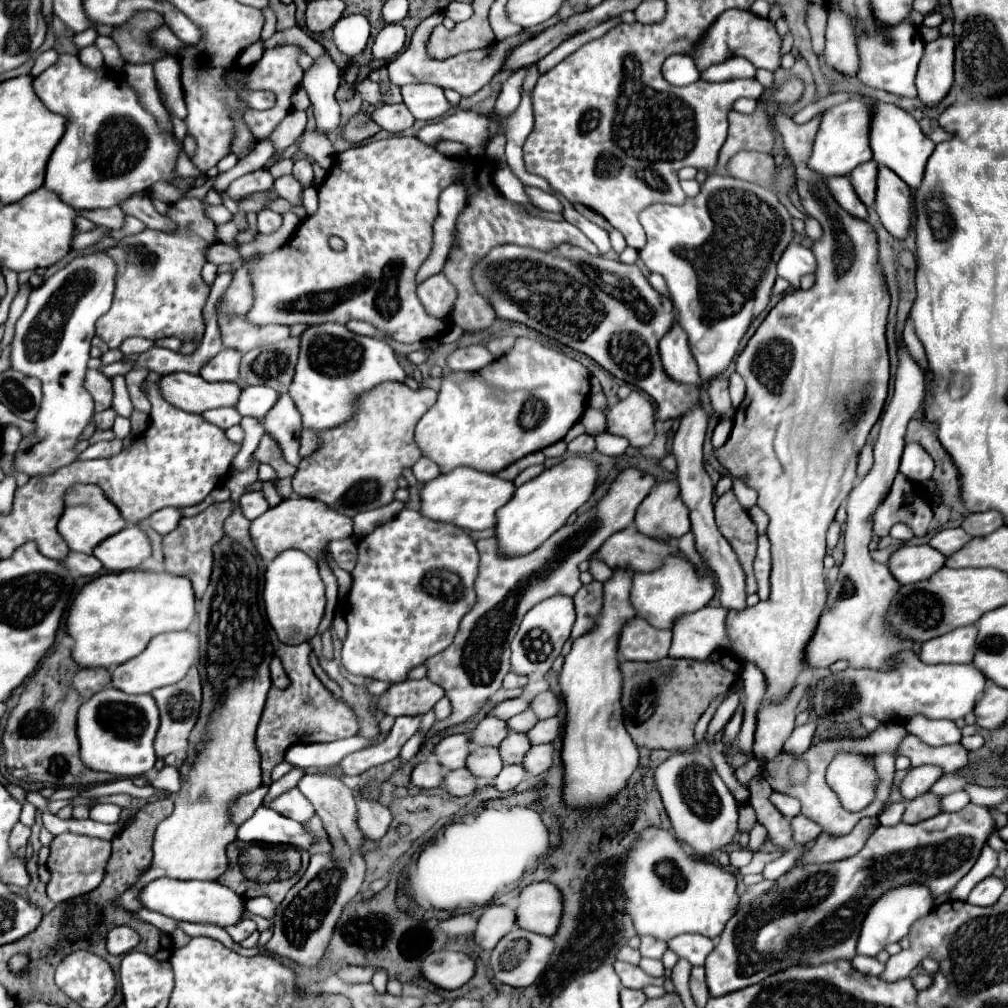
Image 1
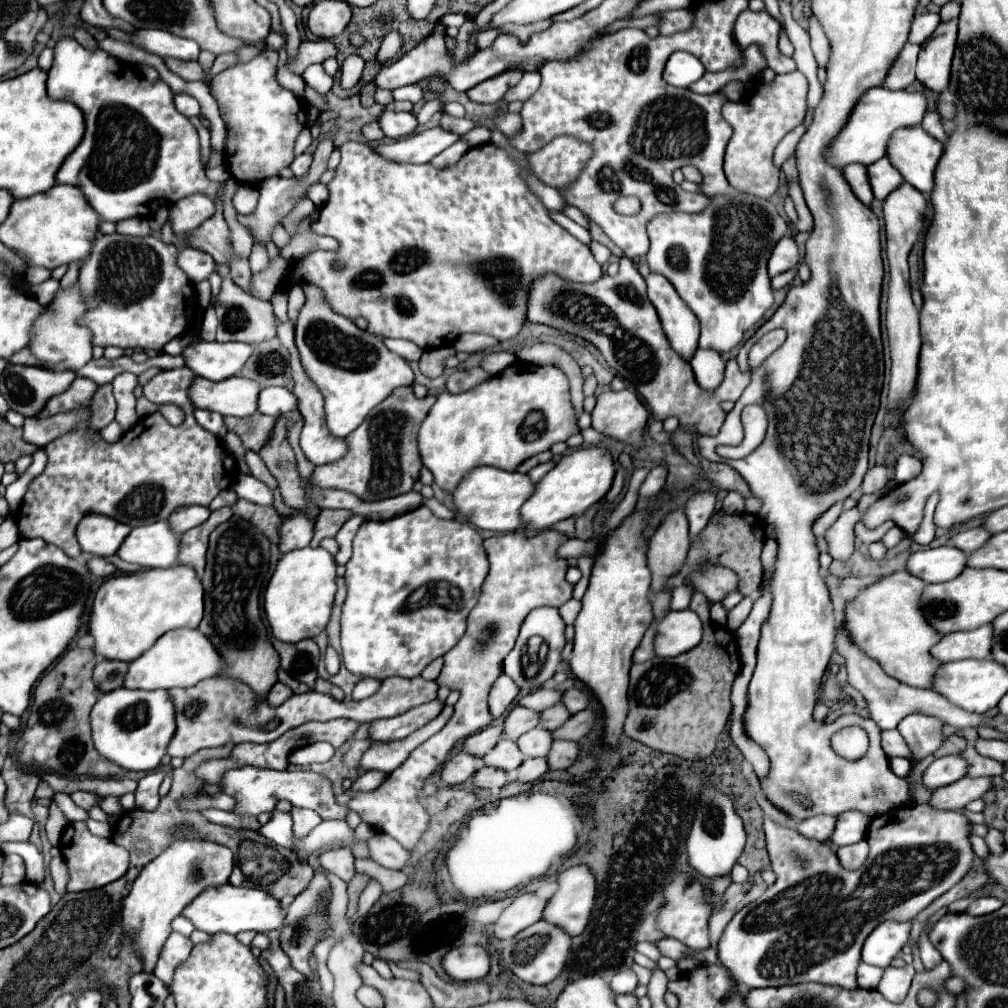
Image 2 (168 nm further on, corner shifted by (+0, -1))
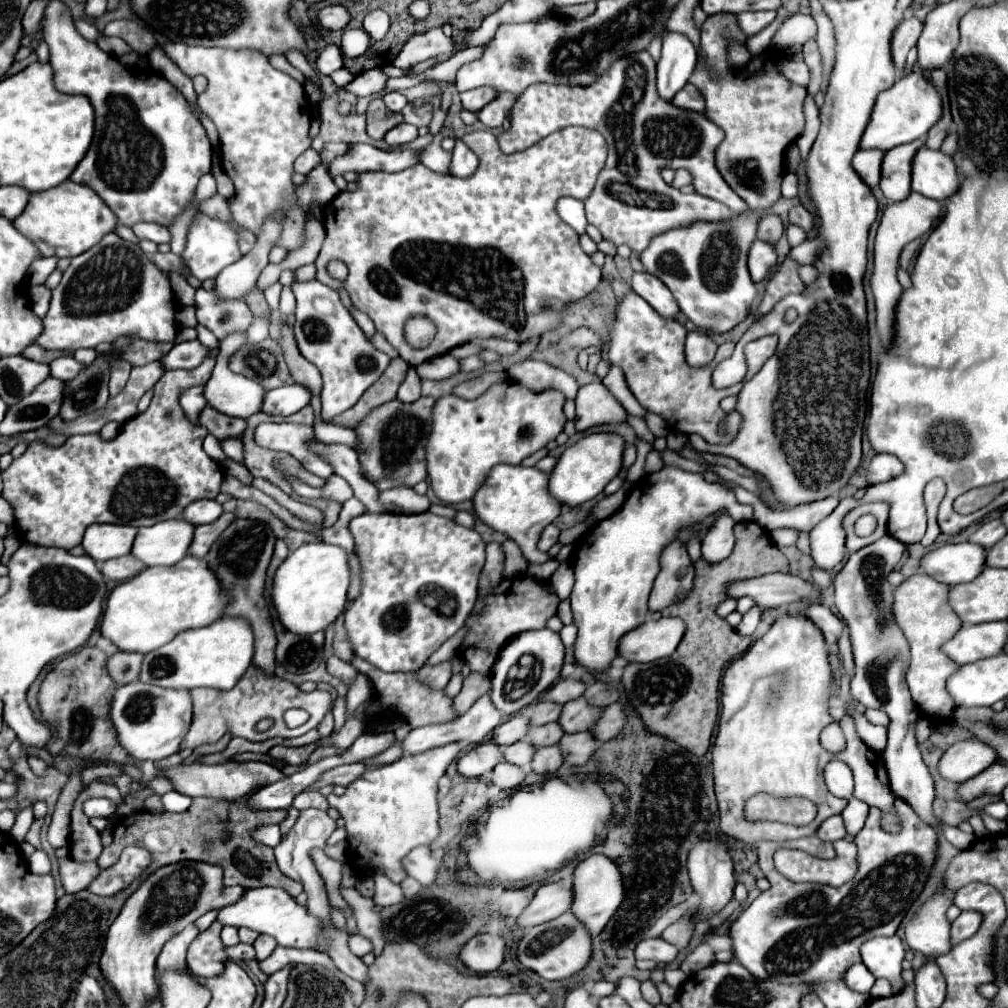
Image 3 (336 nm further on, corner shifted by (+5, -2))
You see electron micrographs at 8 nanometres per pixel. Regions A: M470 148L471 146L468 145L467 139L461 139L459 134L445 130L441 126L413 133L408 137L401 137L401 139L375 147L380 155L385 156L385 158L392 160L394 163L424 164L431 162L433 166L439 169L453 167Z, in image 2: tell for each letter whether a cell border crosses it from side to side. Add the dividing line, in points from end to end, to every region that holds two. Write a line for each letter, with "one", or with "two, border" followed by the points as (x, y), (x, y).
A: two, border (459, 137), (445, 148), (430, 161)

